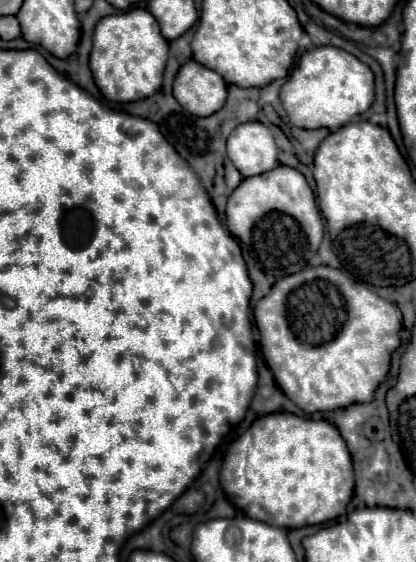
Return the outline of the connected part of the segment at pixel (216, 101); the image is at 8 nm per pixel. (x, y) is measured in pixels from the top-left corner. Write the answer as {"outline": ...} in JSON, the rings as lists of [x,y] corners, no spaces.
{"outline":[[[191,59],[179,69],[173,83],[173,95],[187,113],[209,117],[223,107],[227,85],[217,71]]]}

